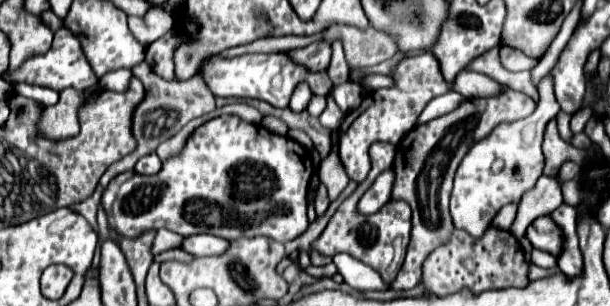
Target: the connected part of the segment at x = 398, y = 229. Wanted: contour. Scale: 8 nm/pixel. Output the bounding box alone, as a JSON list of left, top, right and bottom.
[312,142,412,284]

